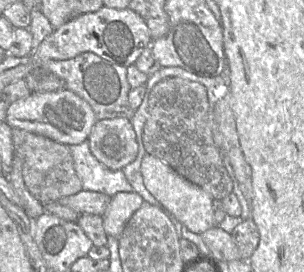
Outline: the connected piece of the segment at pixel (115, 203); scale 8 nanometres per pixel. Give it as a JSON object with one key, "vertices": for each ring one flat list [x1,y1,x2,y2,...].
{"vertices":[[134,191,119,192,113,195,103,214,103,228,106,235,119,239,127,222,143,202,143,198]]}

